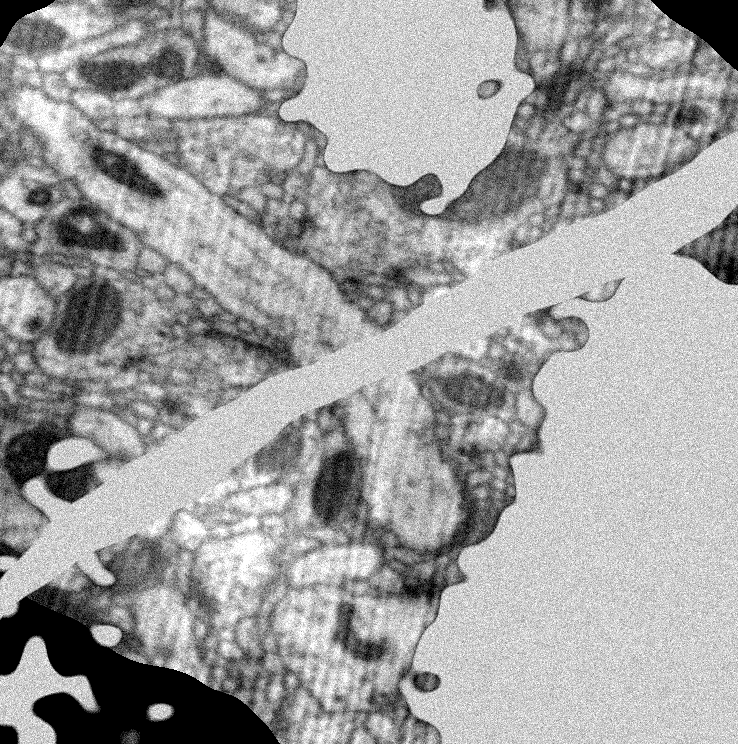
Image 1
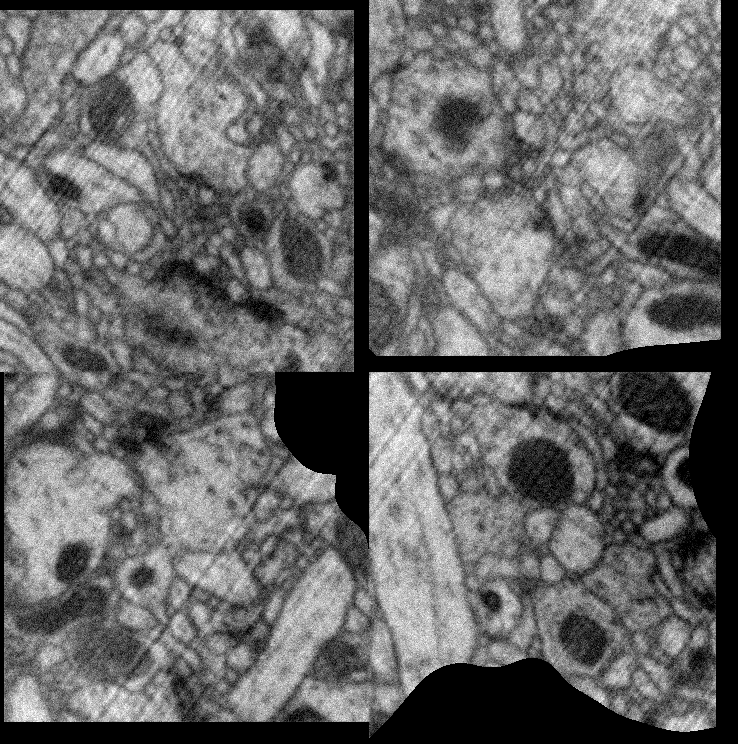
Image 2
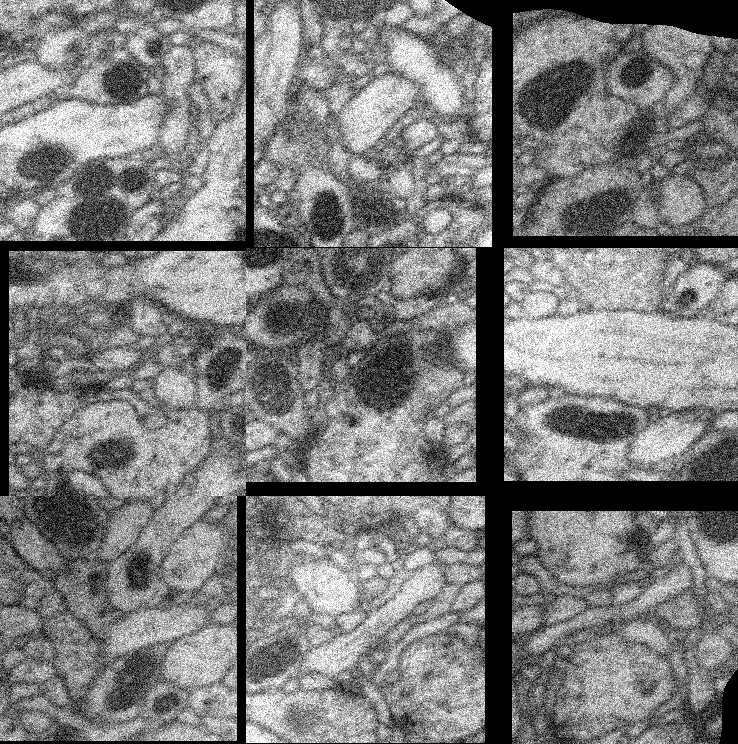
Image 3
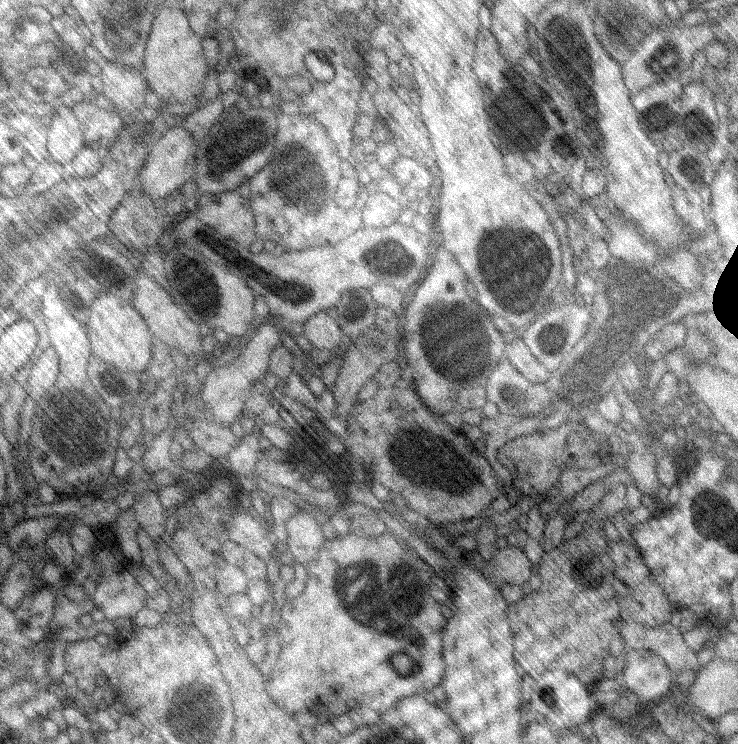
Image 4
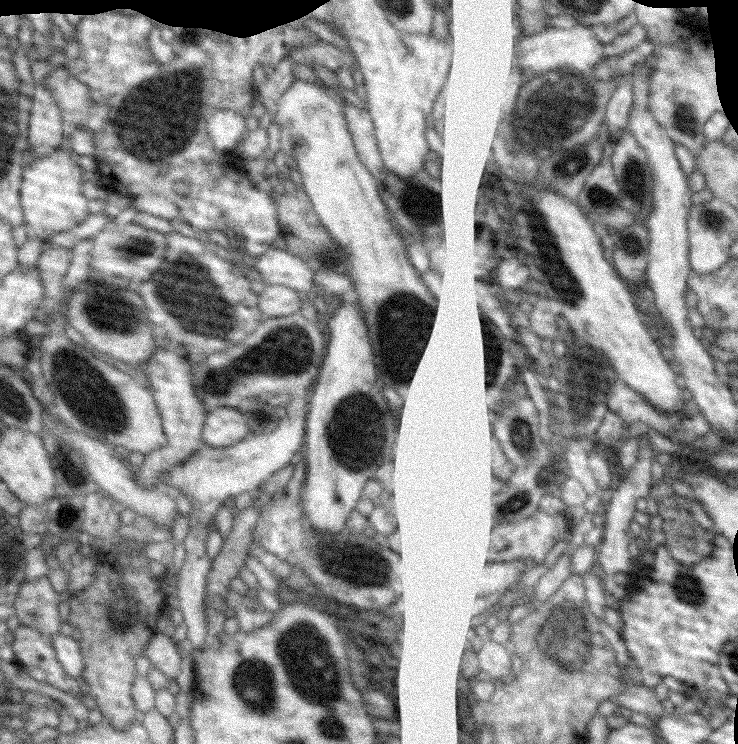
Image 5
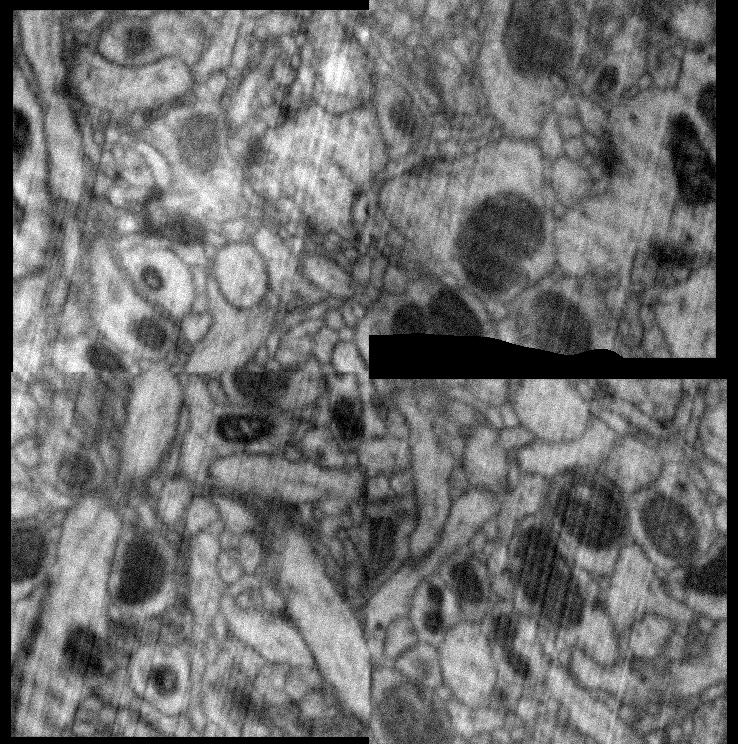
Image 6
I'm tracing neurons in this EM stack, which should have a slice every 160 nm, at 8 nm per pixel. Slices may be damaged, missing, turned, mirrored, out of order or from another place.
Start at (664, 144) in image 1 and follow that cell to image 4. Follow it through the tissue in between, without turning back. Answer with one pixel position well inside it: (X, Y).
(118, 332)

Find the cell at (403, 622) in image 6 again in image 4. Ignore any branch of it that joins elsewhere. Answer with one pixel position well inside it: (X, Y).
(46, 371)

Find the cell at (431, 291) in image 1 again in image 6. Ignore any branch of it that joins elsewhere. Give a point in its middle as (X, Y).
(649, 637)

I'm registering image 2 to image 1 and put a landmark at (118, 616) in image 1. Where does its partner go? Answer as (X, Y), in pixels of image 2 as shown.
(350, 628)

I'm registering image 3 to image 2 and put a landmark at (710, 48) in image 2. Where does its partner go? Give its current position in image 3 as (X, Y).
(454, 404)

